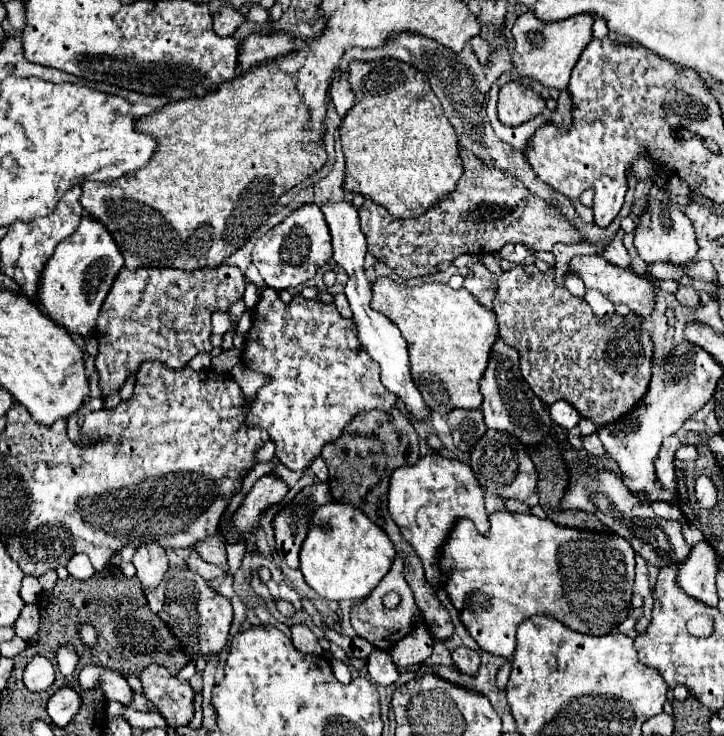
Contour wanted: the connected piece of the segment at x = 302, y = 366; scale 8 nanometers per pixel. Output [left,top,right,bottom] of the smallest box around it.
[242,288,396,470]

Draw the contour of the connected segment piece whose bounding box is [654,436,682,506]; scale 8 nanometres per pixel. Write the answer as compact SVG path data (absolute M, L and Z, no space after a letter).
M670 436L662 442L662 448L658 452L658 458L654 460L656 466L656 476L660 484L674 496L674 502L670 506L676 506L678 502L678 488L676 488L676 474L674 474L674 452L682 446L678 436Z

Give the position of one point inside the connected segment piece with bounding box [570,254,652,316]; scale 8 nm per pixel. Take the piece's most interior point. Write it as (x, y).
(621, 286)

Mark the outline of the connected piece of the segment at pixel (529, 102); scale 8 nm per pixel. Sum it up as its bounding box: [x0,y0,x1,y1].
[498,82,544,126]

